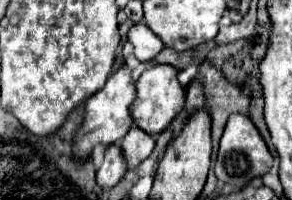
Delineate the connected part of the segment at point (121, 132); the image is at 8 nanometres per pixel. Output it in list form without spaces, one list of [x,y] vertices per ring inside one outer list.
[[[123,63],[123,65],[119,65],[119,69],[115,69],[109,75],[105,87],[101,91],[97,91],[93,97],[87,99],[87,103],[85,103],[85,123],[77,131],[73,153],[79,159],[85,159],[87,155],[91,155],[91,151],[97,143],[111,145],[111,143],[121,141],[125,137],[125,133],[129,131],[129,127],[133,125],[133,119],[129,115],[129,105],[131,105],[133,99],[135,99],[135,81],[131,79],[129,65]]]

